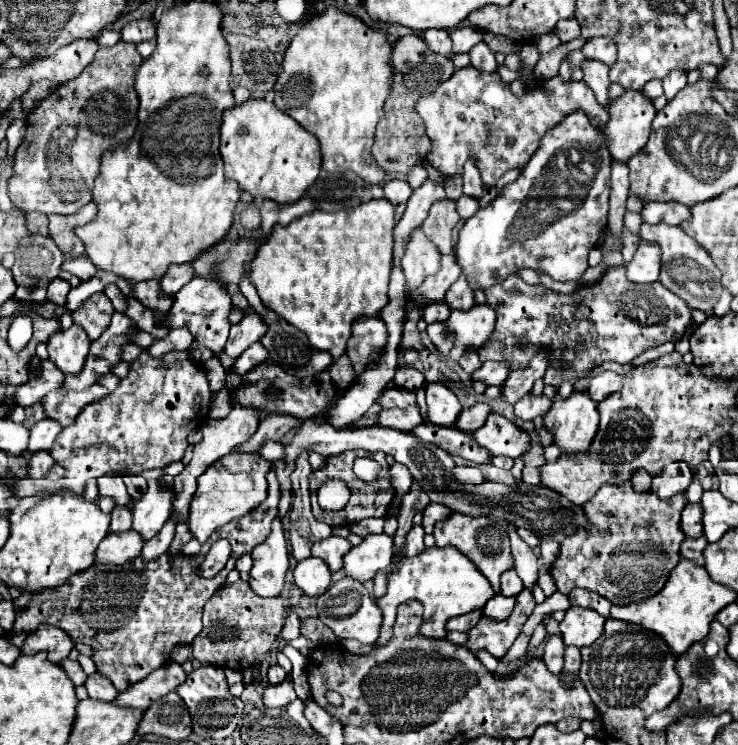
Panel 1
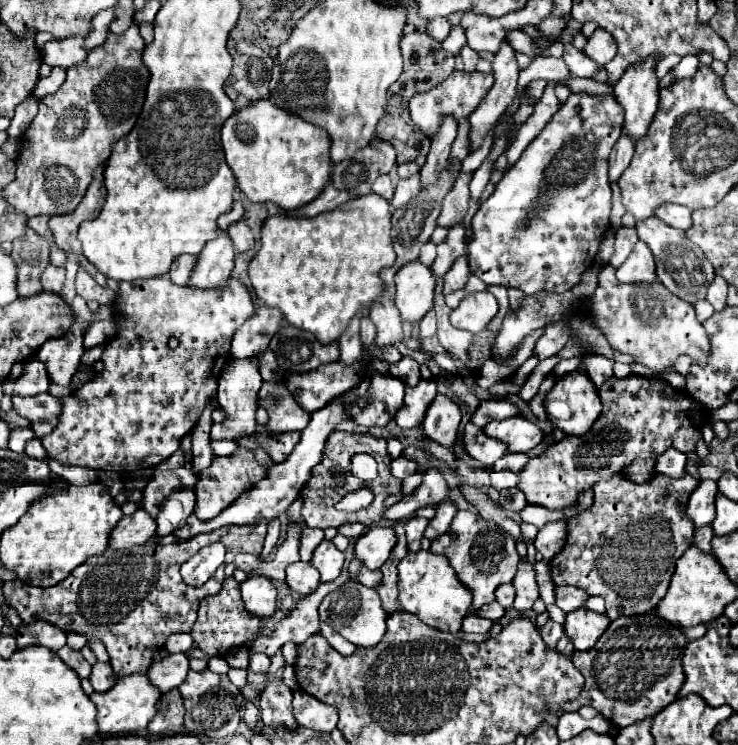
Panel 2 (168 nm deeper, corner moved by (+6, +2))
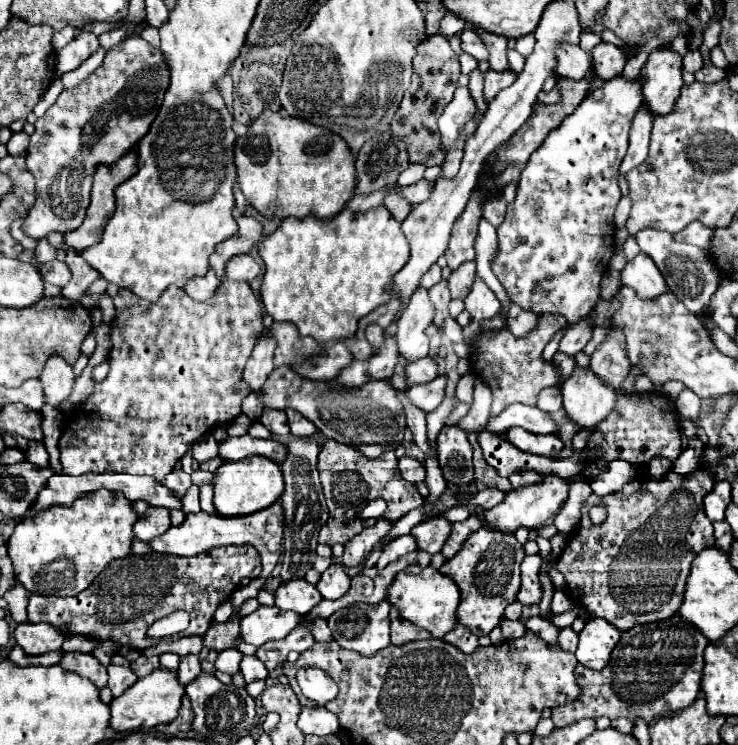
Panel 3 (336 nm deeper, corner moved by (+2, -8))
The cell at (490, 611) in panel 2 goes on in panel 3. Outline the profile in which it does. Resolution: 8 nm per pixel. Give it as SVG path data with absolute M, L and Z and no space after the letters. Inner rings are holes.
M503 620L501 622L501 628L503 628L503 634L505 634L505 640L521 638L527 632L525 626L523 626L523 622L511 622L511 620Z

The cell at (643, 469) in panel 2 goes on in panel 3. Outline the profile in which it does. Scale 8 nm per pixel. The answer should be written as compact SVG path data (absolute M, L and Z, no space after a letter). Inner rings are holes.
M657 456L657 458L653 458L651 462L647 462L647 474L649 474L649 478L653 478L653 480L661 480L661 478L671 470L671 466L673 466L671 460L665 460L665 458Z

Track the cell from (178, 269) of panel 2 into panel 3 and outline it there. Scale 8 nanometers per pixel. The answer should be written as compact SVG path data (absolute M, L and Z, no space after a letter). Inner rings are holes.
M209 270L203 278L189 280L187 286L185 286L185 292L187 292L191 298L203 302L203 300L209 300L209 298L217 292L217 288L219 288L219 284L217 284L217 276L215 276L213 270Z

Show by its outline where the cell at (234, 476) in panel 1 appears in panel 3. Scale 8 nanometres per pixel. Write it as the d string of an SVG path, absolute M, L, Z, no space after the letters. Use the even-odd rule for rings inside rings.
M247 456L237 462L223 462L215 472L215 506L221 516L247 516L281 498L283 474L277 462L265 456Z

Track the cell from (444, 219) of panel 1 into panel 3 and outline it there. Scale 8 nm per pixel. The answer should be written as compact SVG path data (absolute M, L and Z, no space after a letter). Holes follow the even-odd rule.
M433 264L433 266L429 268L429 272L421 278L421 286L429 290L429 288L431 288L431 286L435 286L439 280L441 280L441 268L439 268L437 264Z

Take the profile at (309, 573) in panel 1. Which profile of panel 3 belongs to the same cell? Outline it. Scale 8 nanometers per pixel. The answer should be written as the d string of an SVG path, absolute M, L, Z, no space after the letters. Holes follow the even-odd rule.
M303 578L281 582L273 596L275 596L275 606L279 610L283 610L283 612L293 610L297 614L309 612L313 606L317 606L323 600L319 590Z

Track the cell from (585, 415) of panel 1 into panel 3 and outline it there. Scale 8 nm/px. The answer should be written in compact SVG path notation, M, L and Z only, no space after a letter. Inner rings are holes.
M579 368L571 372L561 384L563 406L573 422L583 428L597 426L611 410L617 400L617 390L605 380L595 376L591 368Z

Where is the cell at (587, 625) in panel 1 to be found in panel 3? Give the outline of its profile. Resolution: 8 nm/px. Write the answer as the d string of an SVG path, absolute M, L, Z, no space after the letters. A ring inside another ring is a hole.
M603 618L589 620L583 632L579 632L579 646L575 650L579 664L591 670L605 668L609 664L611 652L617 646L619 638L621 638L621 632L613 628L613 624L609 624L607 620Z

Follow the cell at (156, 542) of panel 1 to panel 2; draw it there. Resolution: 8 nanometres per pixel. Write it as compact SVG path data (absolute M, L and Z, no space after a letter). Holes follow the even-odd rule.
M185 488L185 490L177 490L175 494L171 494L159 510L157 516L157 536L163 538L167 534L173 534L177 528L181 528L187 518L193 514L193 490Z

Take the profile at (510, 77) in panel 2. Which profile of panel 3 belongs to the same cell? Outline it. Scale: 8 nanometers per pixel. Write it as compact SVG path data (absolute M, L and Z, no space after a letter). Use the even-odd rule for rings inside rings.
M475 28L475 32L485 42L487 50L489 50L489 64L491 64L491 68L497 70L497 72L503 72L505 68L509 68L505 36L493 36L491 32L485 32L483 28Z

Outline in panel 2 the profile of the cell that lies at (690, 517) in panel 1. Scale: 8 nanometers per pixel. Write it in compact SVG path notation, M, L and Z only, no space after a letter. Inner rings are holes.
M703 480L689 496L685 514L697 528L713 522L713 498L715 498L715 494L717 494L717 484L713 480Z

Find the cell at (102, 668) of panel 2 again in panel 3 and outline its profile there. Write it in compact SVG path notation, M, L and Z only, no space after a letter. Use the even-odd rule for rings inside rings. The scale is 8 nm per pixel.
M111 664L107 670L109 670L109 684L107 686L111 688L115 698L121 696L127 688L131 688L137 682L137 676L127 666L113 666Z

